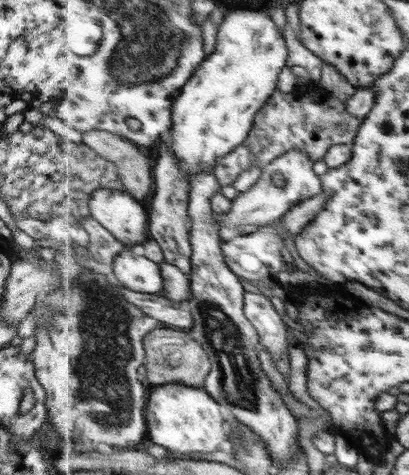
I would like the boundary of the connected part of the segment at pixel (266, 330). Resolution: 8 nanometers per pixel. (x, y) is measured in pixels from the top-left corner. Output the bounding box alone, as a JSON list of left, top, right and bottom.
[244,292,291,389]

